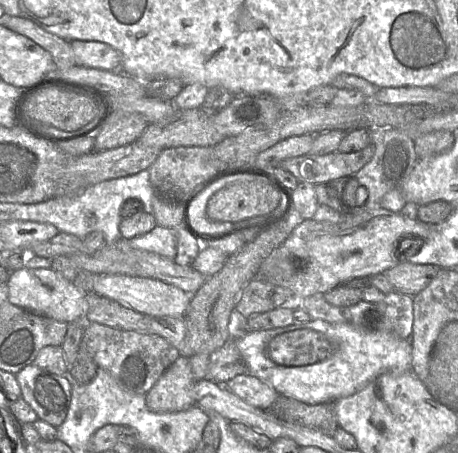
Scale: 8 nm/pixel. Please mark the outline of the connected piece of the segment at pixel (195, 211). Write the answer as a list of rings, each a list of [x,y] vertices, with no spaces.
[[[232,174],[211,184],[187,206],[186,221],[188,225],[197,233],[210,236],[234,231],[232,229],[233,223],[209,221],[205,215],[205,208],[211,196],[220,189],[234,183],[247,181],[263,181],[263,179],[255,174]]]

